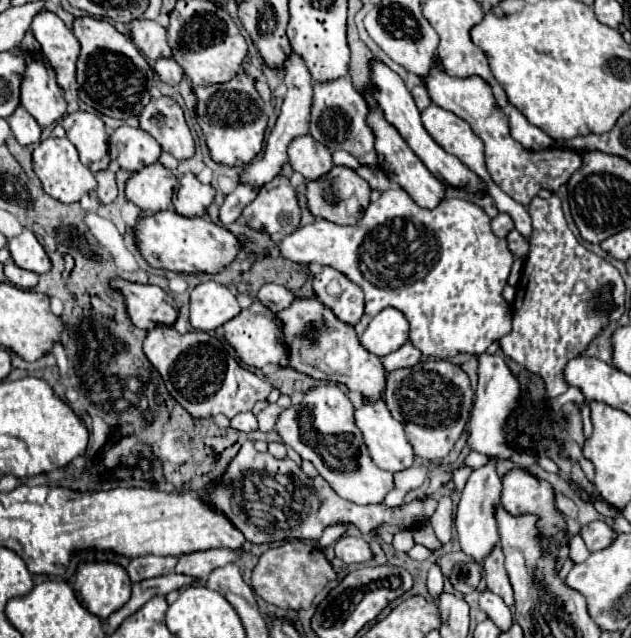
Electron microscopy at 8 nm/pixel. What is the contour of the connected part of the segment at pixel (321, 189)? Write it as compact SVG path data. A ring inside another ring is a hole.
M335 165L331 173L307 183L307 207L315 217L327 219L337 225L355 225L369 205L369 185L355 169Z

